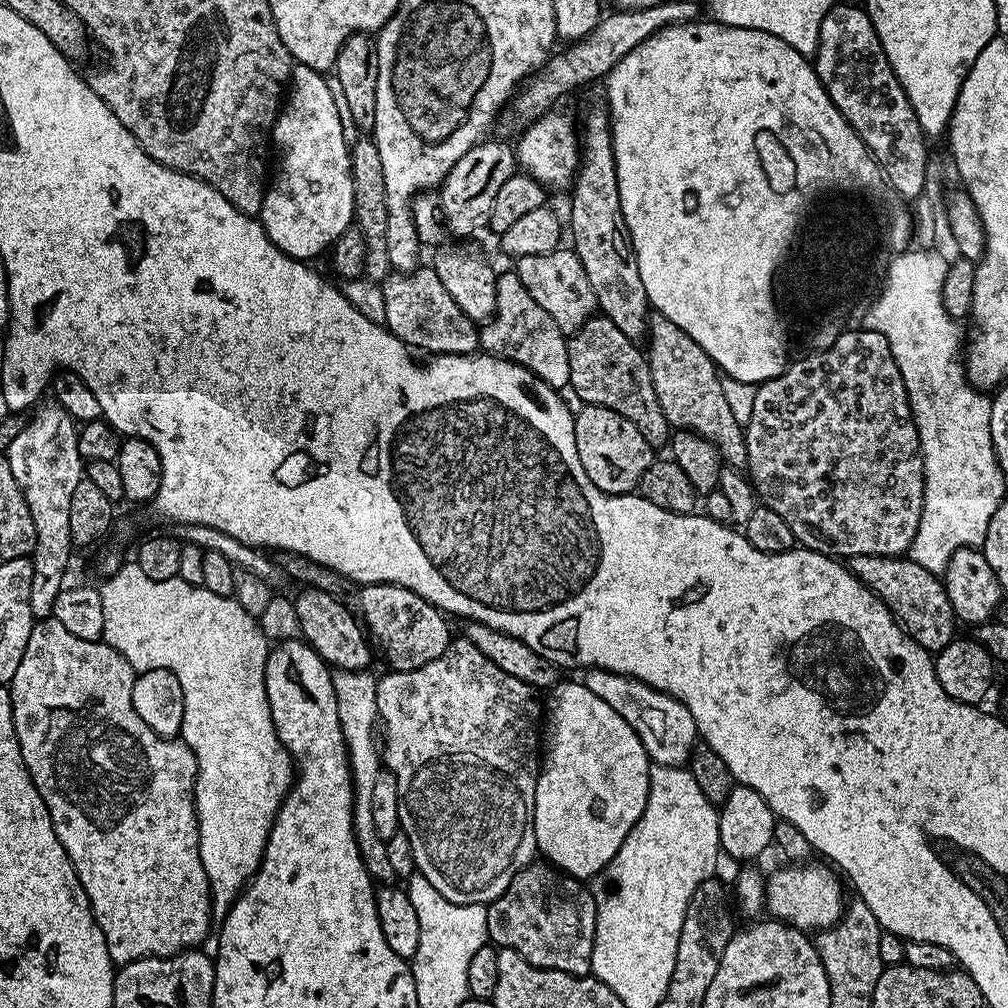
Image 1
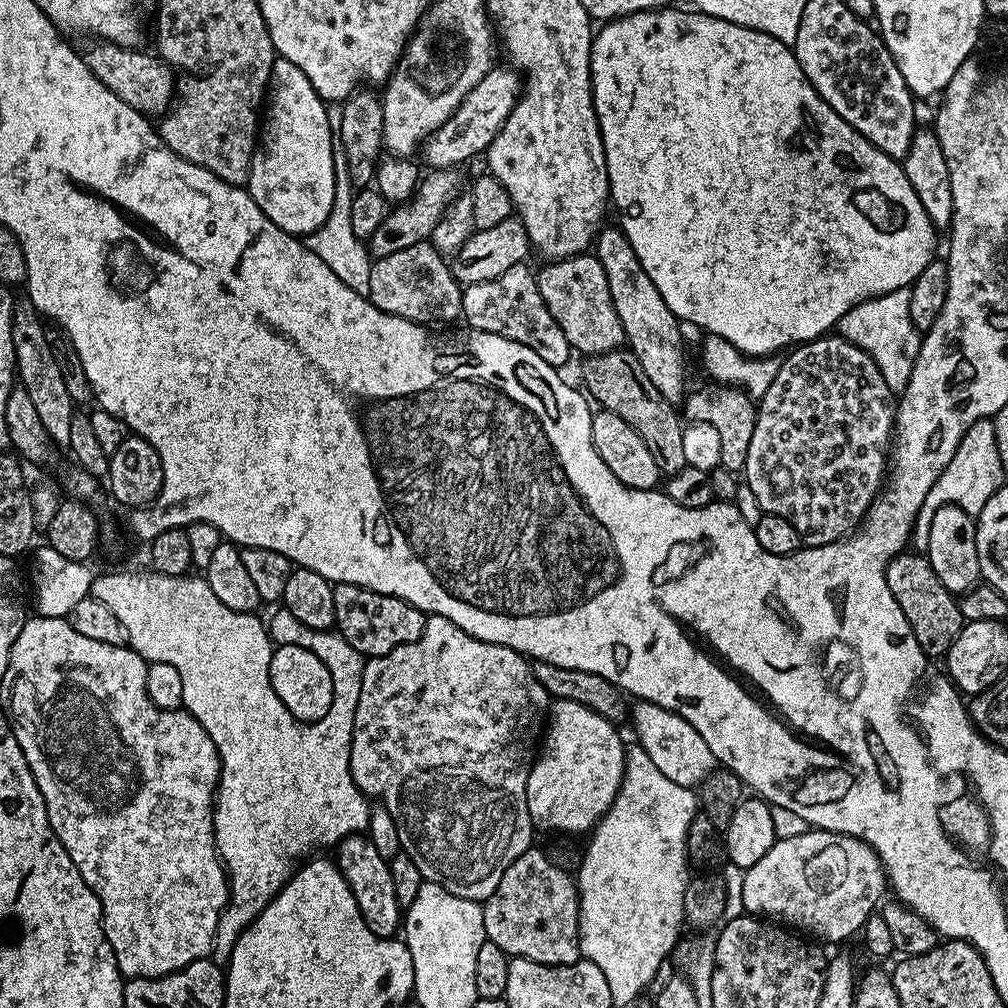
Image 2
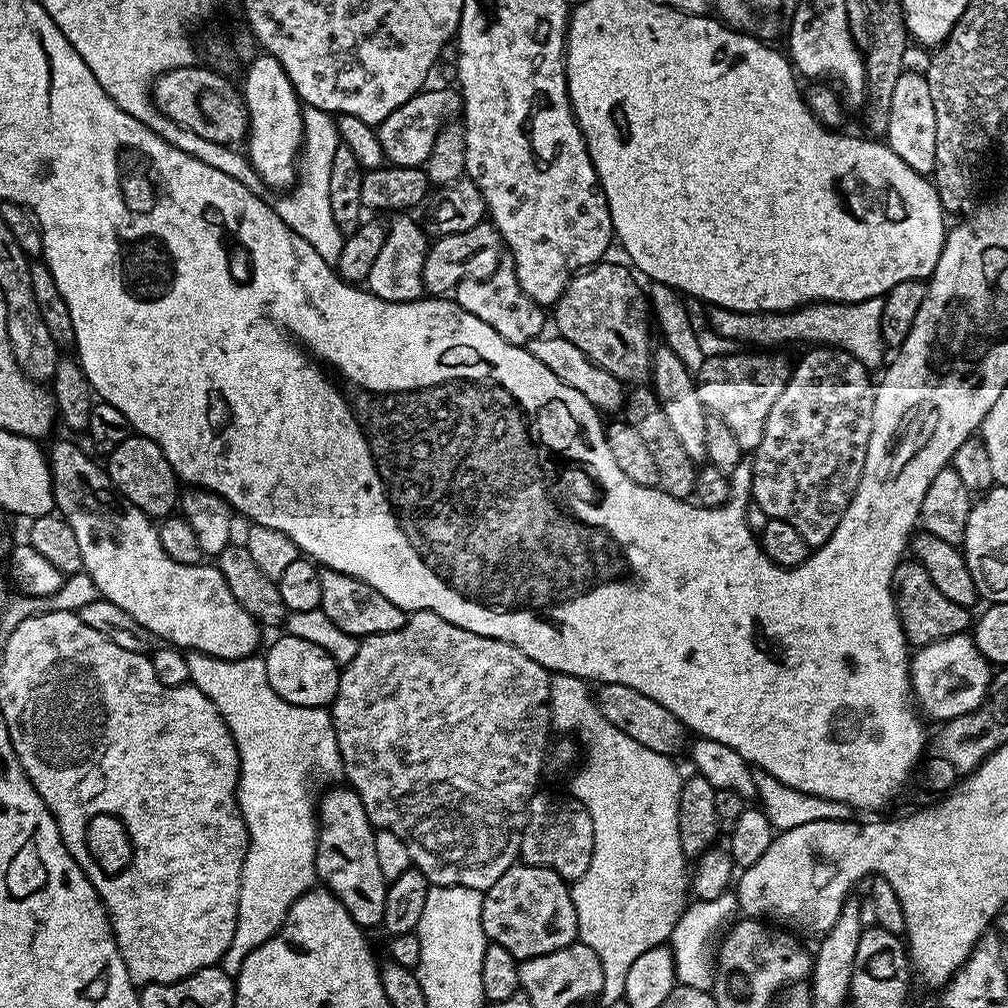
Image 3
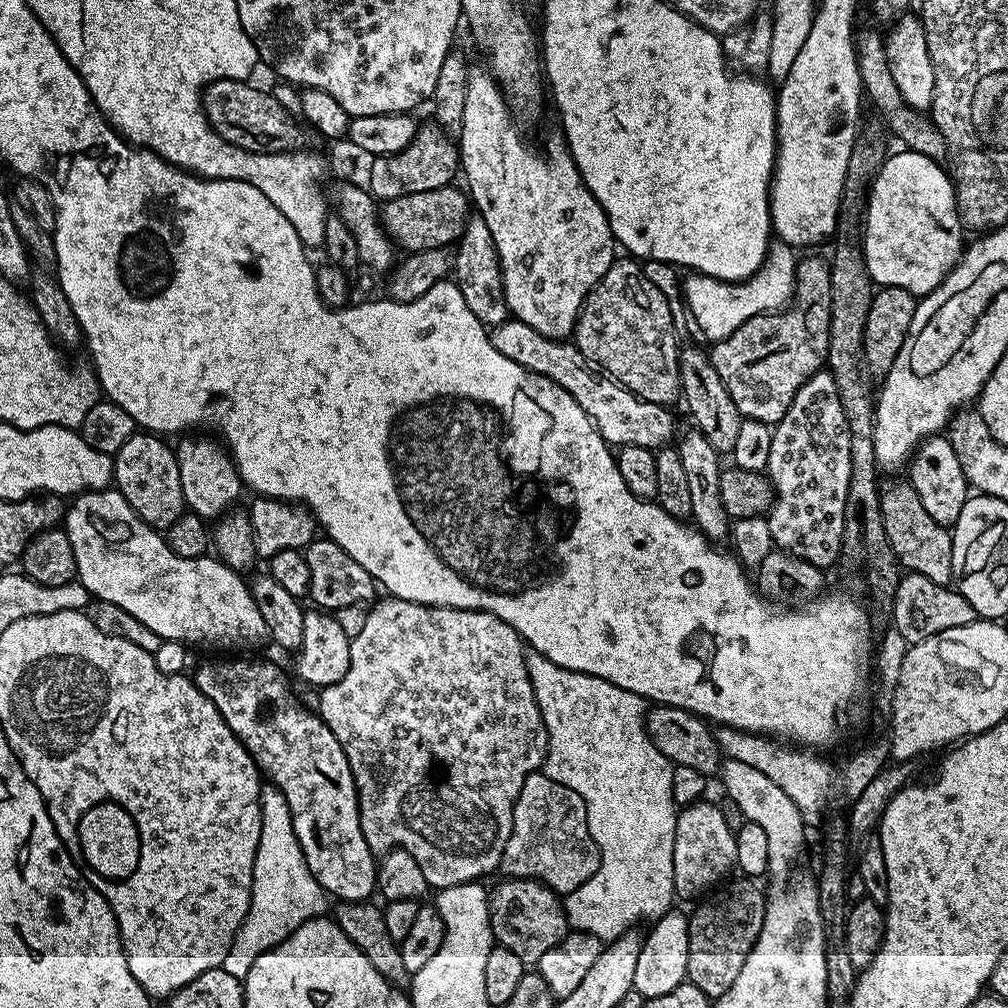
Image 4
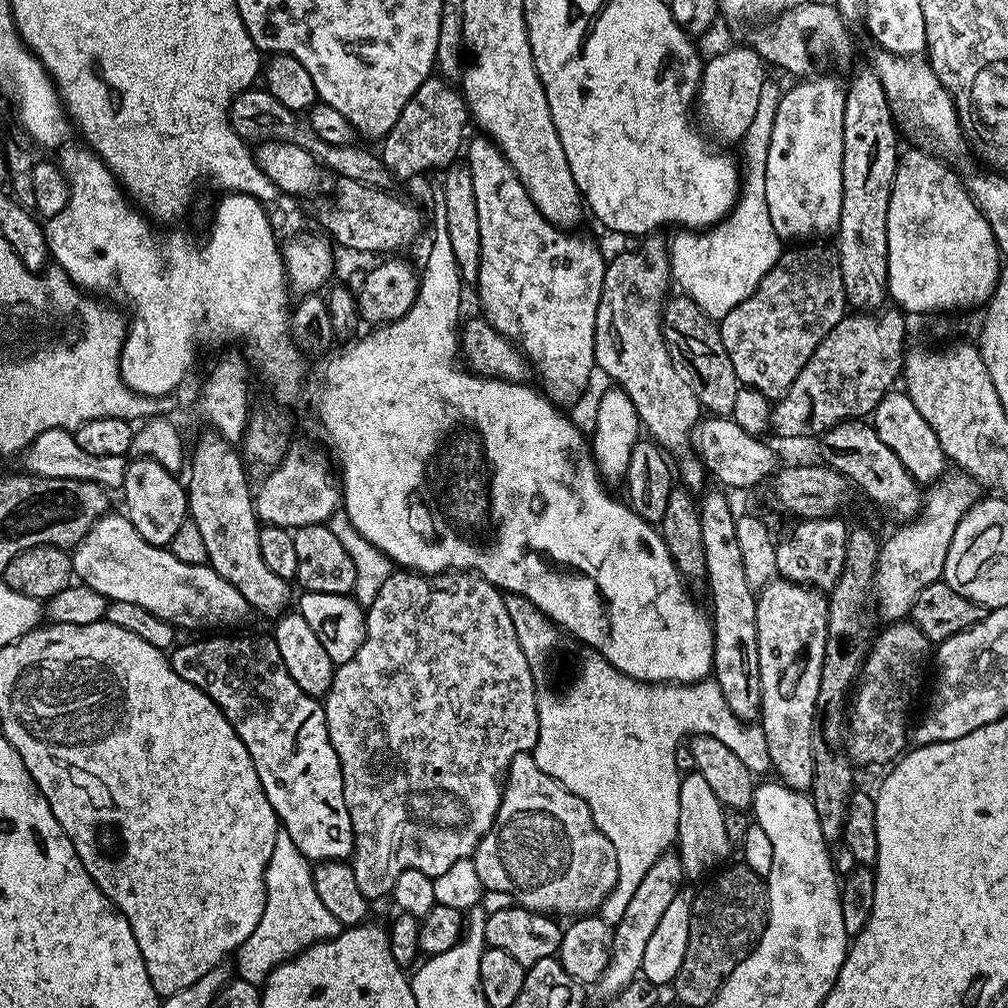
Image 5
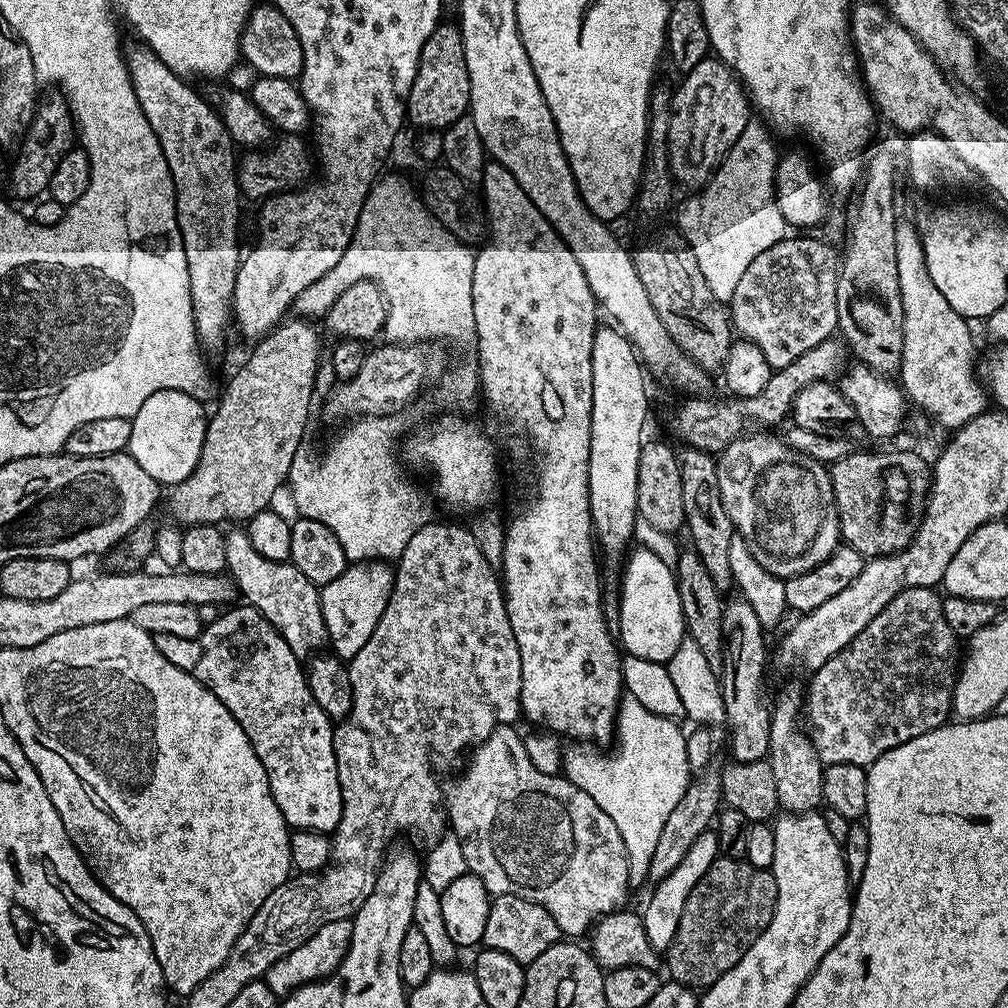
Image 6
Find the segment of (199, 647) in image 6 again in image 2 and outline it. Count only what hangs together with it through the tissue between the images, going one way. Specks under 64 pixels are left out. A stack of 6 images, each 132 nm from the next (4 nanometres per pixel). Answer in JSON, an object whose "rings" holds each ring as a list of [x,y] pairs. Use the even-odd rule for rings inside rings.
{"rings":[[[364,834],[344,837],[335,852],[334,863],[346,878],[348,889],[354,894],[354,902],[358,902],[358,910],[366,926],[370,926],[376,936],[395,937],[402,928],[402,909],[398,894],[394,894],[394,878],[390,878],[389,861],[384,860],[378,850],[374,850],[372,841]]]}

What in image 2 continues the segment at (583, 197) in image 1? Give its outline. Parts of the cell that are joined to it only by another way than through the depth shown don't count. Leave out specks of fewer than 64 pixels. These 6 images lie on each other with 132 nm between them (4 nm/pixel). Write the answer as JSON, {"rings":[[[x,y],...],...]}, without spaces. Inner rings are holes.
{"rings":[[[601,228],[594,241],[594,255],[602,262],[602,270],[606,270],[606,282],[610,282],[610,298],[614,298],[614,310],[618,310],[618,318],[622,322],[627,351],[638,358],[643,372],[649,376],[650,382],[654,382],[658,394],[662,394],[666,402],[679,405],[686,396],[681,321],[676,319],[670,306],[666,306],[662,294],[658,294],[658,286],[650,282],[650,274],[646,274],[638,254],[634,254],[634,246],[630,246],[623,228]]]}

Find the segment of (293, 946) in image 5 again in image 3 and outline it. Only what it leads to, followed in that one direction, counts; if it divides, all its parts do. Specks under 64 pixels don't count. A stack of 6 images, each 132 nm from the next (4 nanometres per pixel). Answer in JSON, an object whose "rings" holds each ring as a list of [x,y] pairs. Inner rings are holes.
{"rings":[[[193,651],[191,655],[188,656],[188,665],[190,666],[190,680],[191,683],[195,684],[198,690],[202,690],[203,692],[208,692],[208,697],[210,698],[210,702],[214,702],[218,706],[225,706],[224,704],[256,704],[256,709],[252,712],[252,725],[248,725],[246,721],[240,720],[237,724],[233,723],[231,725],[232,737],[236,740],[236,749],[238,750],[238,754],[240,755],[240,777],[238,778],[238,782],[236,783],[236,801],[238,802],[238,806],[240,807],[240,813],[242,814],[242,818],[246,822],[246,830],[248,831],[248,853],[246,854],[246,858],[244,859],[244,865],[242,866],[242,878],[240,879],[240,897],[238,898],[238,914],[236,915],[236,933],[234,934],[234,938],[230,942],[230,946],[226,950],[226,954],[224,955],[222,961],[222,967],[224,973],[227,976],[235,977],[240,972],[240,967],[242,966],[242,962],[251,954],[251,952],[258,947],[259,944],[265,944],[269,938],[276,935],[277,932],[280,931],[285,920],[288,919],[288,911],[290,910],[290,906],[294,906],[294,902],[298,902],[298,898],[302,898],[309,890],[317,883],[316,879],[316,833],[318,831],[318,791],[316,792],[316,787],[319,786],[323,780],[332,780],[337,775],[338,777],[342,772],[342,765],[340,762],[340,751],[338,750],[338,742],[336,741],[336,731],[332,729],[332,718],[331,715],[326,714],[324,708],[303,708],[302,706],[294,706],[293,704],[287,704],[286,701],[279,696],[278,693],[274,690],[274,686],[270,686],[270,678],[266,678],[266,666],[264,665],[263,655],[255,654],[251,656],[242,657],[240,660],[220,660],[218,657],[208,656],[206,653],[195,652]],[[280,732],[288,732],[288,740],[280,740]]]}

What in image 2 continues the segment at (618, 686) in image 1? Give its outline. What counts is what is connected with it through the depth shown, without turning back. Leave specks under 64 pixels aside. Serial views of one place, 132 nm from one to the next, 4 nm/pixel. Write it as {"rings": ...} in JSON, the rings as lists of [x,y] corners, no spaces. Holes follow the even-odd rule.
{"rings":[[[645,700],[633,705],[633,708],[632,705],[630,708],[630,720],[632,716],[636,736],[640,739],[637,740],[639,747],[644,748],[646,754],[650,754],[650,762],[654,762],[654,766],[658,766],[658,770],[662,770],[666,778],[678,782],[678,786],[695,789],[707,776],[716,771],[718,761],[714,758],[710,746],[706,746],[706,738],[702,738],[702,734],[698,734],[698,730],[690,726],[686,718]]]}

